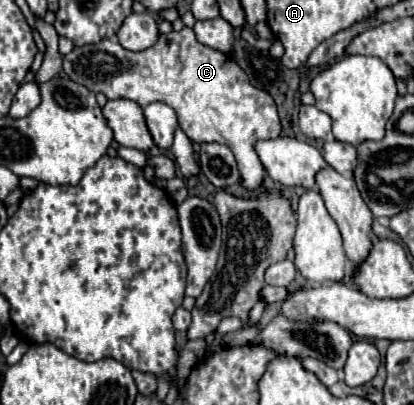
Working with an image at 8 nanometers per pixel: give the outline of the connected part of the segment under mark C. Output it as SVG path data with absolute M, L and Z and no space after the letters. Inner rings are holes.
M184 28L180 32L162 34L160 40L140 52L132 52L120 46L118 40L102 40L100 44L88 44L84 48L74 48L70 54L62 58L62 68L70 80L86 86L92 92L102 92L106 98L130 98L138 102L142 108L150 102L164 102L178 114L178 124L184 134L192 142L220 142L226 144L238 164L240 184L246 190L262 190L266 170L256 154L256 142L278 138L282 132L278 110L274 98L260 88L254 88L246 76L246 72L224 52L208 48L200 44L192 32L192 28Z

